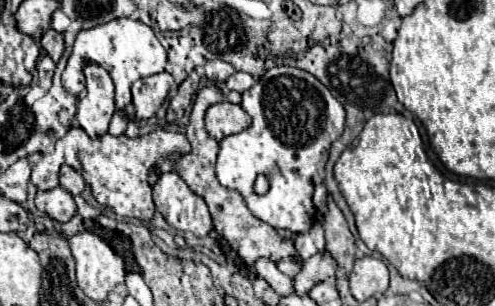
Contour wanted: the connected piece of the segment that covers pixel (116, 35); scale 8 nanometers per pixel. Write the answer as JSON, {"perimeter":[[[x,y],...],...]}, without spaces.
{"perimeter":[[[115,18],[111,22],[81,30],[77,34],[73,52],[67,60],[67,68],[61,76],[63,88],[73,96],[81,96],[81,92],[85,88],[85,76],[83,76],[85,60],[97,62],[111,74],[111,78],[115,82],[115,108],[125,110],[125,106],[132,102],[131,84],[139,78],[163,72],[165,64],[167,64],[167,54],[147,24],[143,24],[139,20],[131,20],[131,18]]]}

